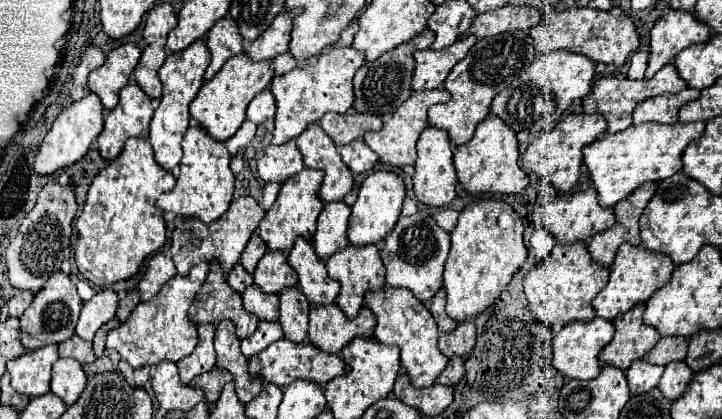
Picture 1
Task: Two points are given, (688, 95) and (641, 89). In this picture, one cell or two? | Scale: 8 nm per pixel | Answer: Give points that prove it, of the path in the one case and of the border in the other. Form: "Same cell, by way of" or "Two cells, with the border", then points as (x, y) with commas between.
Two cells, with the border (633, 123), (632, 116), (640, 102), (645, 102), (648, 98), (653, 98), (654, 96), (667, 95), (667, 93), (679, 94), (687, 87)

